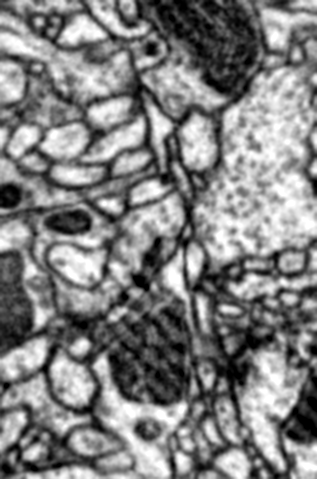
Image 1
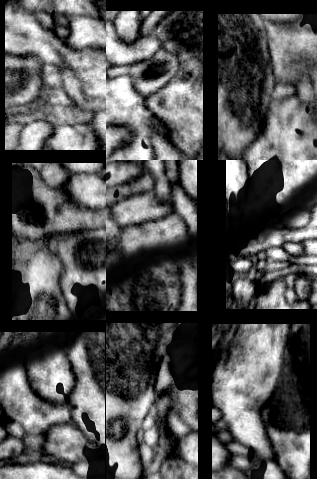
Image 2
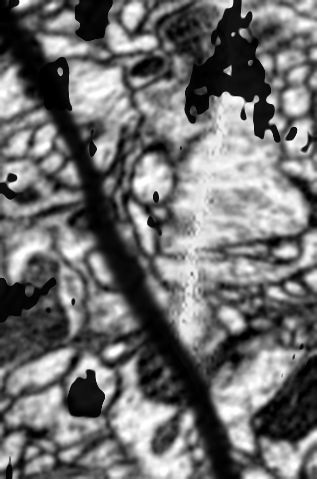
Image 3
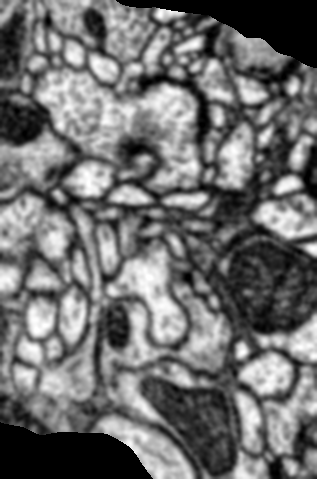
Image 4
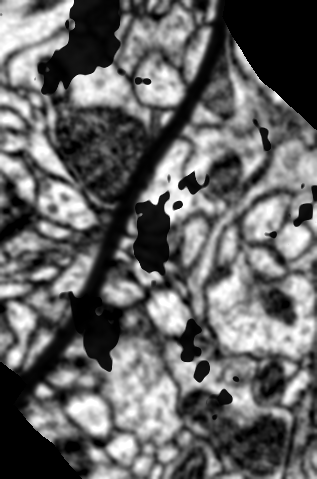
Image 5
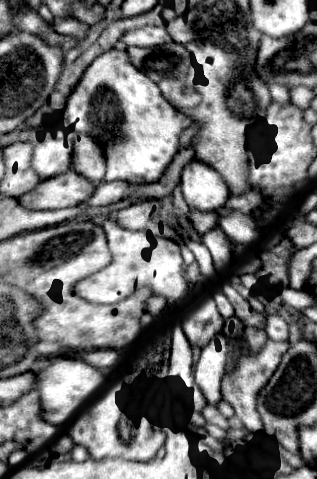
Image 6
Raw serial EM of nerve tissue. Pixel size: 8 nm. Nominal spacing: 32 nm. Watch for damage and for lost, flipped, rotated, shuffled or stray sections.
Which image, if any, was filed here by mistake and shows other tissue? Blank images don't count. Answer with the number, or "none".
none

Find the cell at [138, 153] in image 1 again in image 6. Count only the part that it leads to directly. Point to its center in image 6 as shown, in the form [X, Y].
[110, 193]

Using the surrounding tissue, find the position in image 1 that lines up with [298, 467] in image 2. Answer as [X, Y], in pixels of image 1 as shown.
[306, 478]

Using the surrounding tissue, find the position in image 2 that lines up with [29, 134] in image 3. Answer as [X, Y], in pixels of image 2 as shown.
[12, 134]

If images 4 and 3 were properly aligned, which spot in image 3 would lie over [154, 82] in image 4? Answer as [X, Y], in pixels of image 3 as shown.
[304, 193]

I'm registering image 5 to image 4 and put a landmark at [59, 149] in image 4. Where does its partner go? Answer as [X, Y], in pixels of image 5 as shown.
[183, 366]

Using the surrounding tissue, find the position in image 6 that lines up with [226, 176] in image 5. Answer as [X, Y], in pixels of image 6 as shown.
[69, 239]

